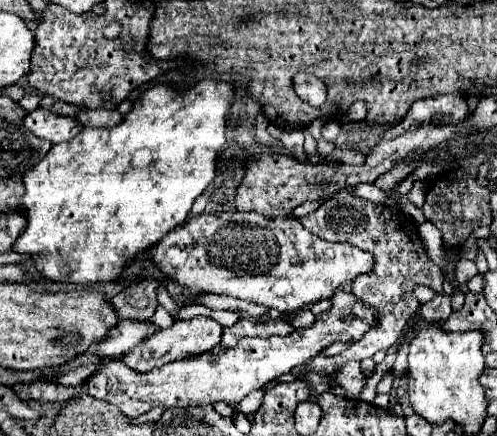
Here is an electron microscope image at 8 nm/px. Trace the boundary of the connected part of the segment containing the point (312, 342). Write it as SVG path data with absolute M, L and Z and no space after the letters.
M339 289L339 293L333 293L331 301L333 301L333 307L327 313L319 315L313 327L295 329L287 337L273 335L267 339L257 339L257 337L241 339L231 349L217 345L215 349L195 359L173 361L147 373L133 371L119 359L107 361L105 365L101 365L99 371L95 371L87 379L87 391L97 399L105 399L117 405L129 417L139 417L141 413L157 405L189 407L189 405L205 405L215 401L239 403L251 391L261 389L269 381L289 373L293 367L319 355L319 351L331 345L333 341L359 341L363 333L375 323L375 317L377 317L375 309L373 307L365 309L355 295Z

